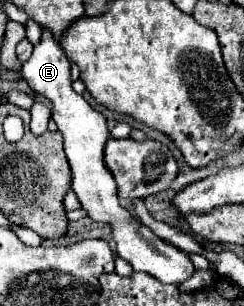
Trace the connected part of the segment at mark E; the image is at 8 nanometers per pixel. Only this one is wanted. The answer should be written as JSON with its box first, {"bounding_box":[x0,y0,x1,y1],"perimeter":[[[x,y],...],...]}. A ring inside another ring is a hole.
{"bounding_box":[22,28,194,284],"perimeter":[[[42,28],[42,38],[34,46],[34,52],[28,62],[22,66],[22,78],[30,84],[30,88],[52,100],[52,118],[58,126],[58,132],[64,136],[64,152],[68,164],[72,168],[72,190],[76,192],[82,208],[90,218],[100,220],[112,228],[112,236],[116,240],[116,252],[124,258],[136,272],[146,272],[158,278],[164,284],[182,284],[194,274],[194,264],[186,252],[172,246],[170,242],[158,238],[148,226],[136,220],[126,208],[118,206],[116,182],[104,162],[104,146],[110,136],[108,120],[104,114],[94,110],[80,94],[76,94],[70,86],[70,62],[66,54],[60,50],[60,44],[52,36],[50,30]]]}

